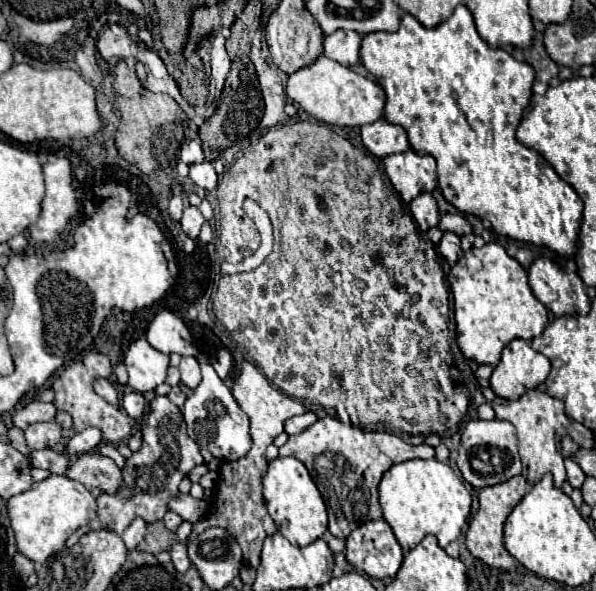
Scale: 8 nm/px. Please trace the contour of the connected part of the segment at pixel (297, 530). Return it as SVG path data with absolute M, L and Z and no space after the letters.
M277 457L269 463L269 471L263 479L263 495L267 511L273 517L279 533L293 545L309 545L327 531L327 509L323 497L313 483L305 465L295 457Z

